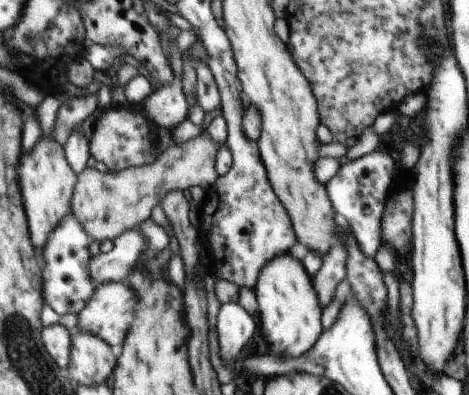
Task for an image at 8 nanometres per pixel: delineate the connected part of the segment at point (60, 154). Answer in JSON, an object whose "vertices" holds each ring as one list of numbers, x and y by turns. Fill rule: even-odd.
{"vertices":[[41,137,30,153,23,153,18,162,18,185,22,193,24,211,28,219,29,237,34,249,42,255,48,235,56,225,72,214,72,195,77,174,66,159,63,145,48,137]]}

